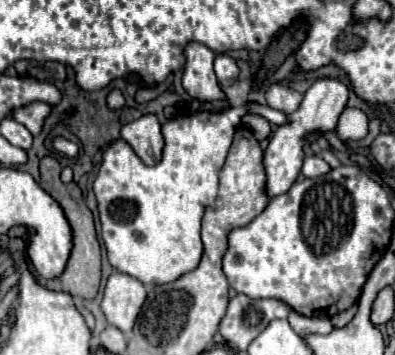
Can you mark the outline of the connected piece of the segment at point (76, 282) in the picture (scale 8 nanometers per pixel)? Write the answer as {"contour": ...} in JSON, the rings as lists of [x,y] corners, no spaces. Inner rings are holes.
{"contour":[[[44,158],[42,160],[42,178],[40,178],[40,186],[62,206],[70,226],[72,226],[72,234],[74,234],[74,248],[72,248],[72,256],[68,260],[66,270],[62,272],[60,278],[56,280],[48,280],[42,282],[46,288],[50,290],[58,290],[58,292],[66,292],[70,296],[78,296],[78,298],[94,298],[98,294],[98,286],[100,286],[100,244],[96,240],[96,230],[94,230],[94,218],[92,212],[88,210],[80,188],[76,188],[76,184],[62,184],[60,182],[60,164],[52,158]]]}

